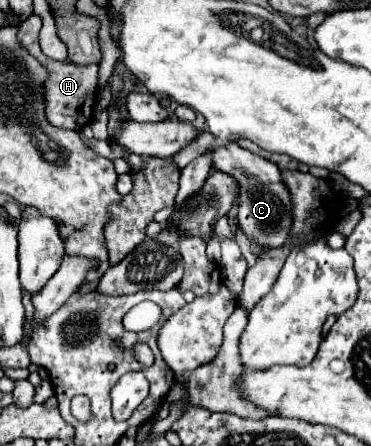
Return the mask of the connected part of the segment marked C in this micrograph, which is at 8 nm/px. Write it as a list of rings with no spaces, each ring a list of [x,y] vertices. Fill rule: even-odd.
[[[223,145],[211,151],[211,161],[217,171],[223,171],[239,183],[239,225],[245,235],[259,245],[281,247],[289,239],[291,229],[291,199],[287,195],[287,187],[283,187],[281,171],[275,163],[241,149],[239,145]]]

